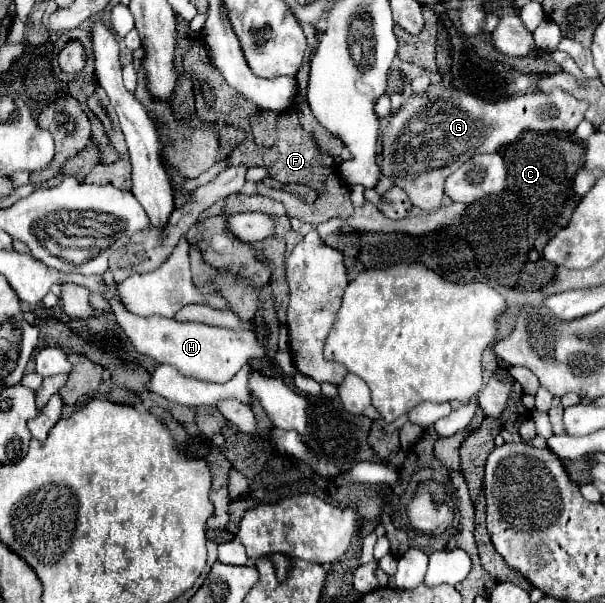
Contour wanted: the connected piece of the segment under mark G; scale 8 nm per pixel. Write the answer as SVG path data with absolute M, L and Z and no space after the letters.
M431 84L423 96L395 94L391 108L391 122L383 130L383 174L407 192L413 206L437 210L443 200L445 178L467 162L467 158L481 152L495 152L501 146L515 142L525 130L573 132L583 120L587 102L581 102L563 90L553 90L491 104L471 94Z

